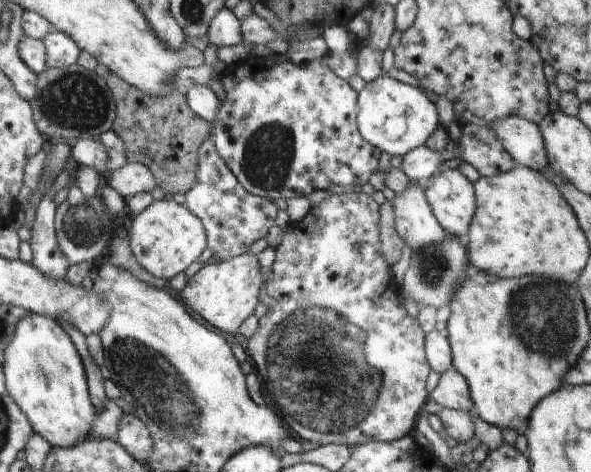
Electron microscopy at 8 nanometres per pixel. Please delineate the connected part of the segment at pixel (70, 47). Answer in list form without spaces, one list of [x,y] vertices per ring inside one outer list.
[[[52,29],[42,40],[46,47],[47,68],[68,68],[73,66],[81,49],[65,32]]]

